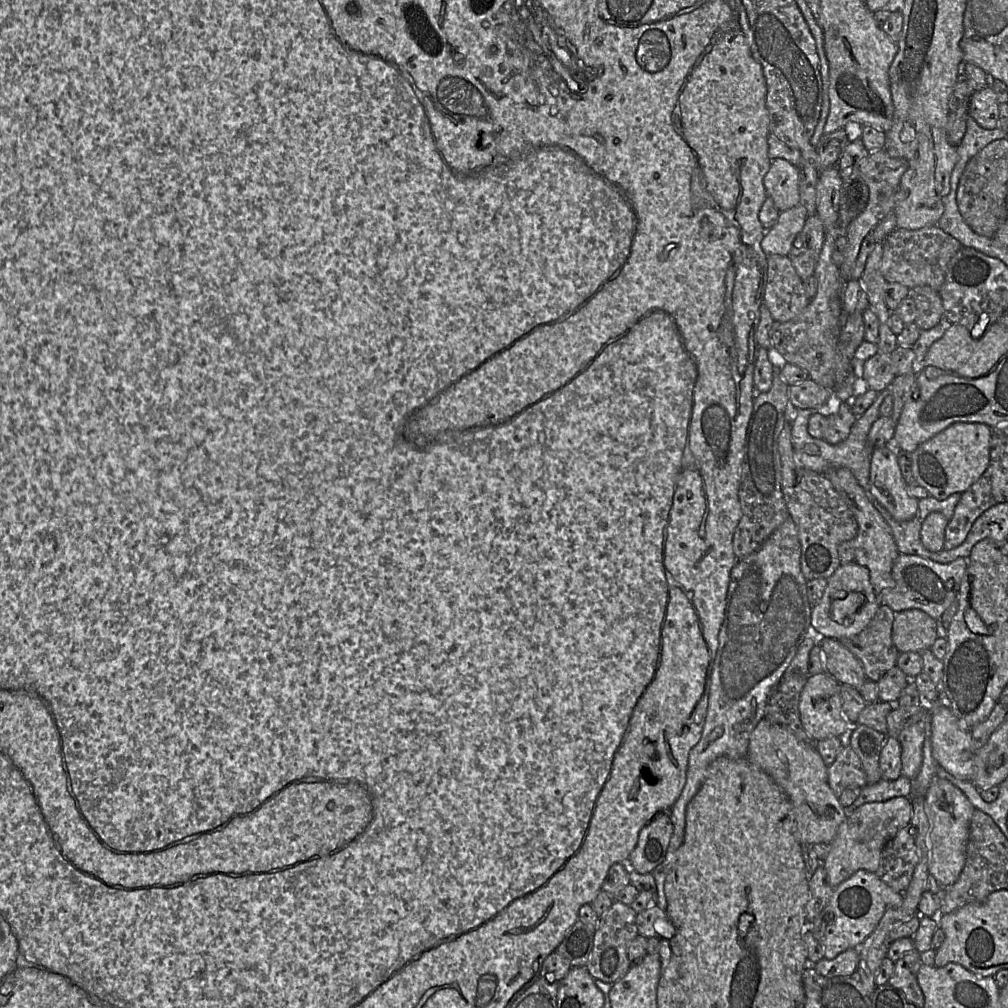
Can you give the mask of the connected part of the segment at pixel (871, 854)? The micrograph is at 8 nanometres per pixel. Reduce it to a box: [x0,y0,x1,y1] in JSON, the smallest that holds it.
[822,796,911,888]

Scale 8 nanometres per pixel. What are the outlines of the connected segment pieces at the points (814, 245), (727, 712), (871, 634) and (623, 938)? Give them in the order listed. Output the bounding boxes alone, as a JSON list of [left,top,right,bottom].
[[788,214,825,281],[651,517,812,910],[839,605,899,682],[586,902,639,984]]

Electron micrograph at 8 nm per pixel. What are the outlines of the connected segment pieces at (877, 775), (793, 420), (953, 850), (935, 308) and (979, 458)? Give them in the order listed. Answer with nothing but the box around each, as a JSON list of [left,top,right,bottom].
[[848,724,887,785],[790,388,892,496],[924,776,975,887],[910,286,943,330],[911,422,992,500]]

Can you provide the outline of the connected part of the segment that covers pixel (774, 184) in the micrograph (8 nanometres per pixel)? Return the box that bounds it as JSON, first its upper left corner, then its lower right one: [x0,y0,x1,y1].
[764,158,800,211]

